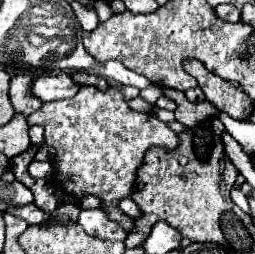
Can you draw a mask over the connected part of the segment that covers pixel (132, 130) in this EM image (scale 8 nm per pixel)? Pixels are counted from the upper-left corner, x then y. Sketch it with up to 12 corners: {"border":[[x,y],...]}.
{"border":[[81,86],[27,116],[55,148],[55,184],[127,234],[119,200],[151,146],[179,136],[119,88]]}

